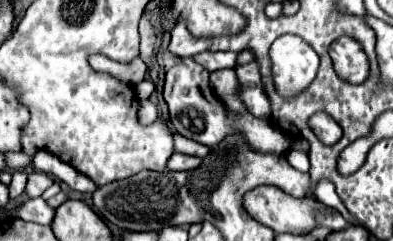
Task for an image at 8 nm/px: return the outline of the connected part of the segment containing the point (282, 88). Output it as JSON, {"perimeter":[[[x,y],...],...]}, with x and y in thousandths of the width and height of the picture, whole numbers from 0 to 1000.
{"perimeter":[[[715,149],[684,207],[695,257],[695,332],[715,398],[740,407],[791,349],[812,282],[812,232],[761,149]]]}

